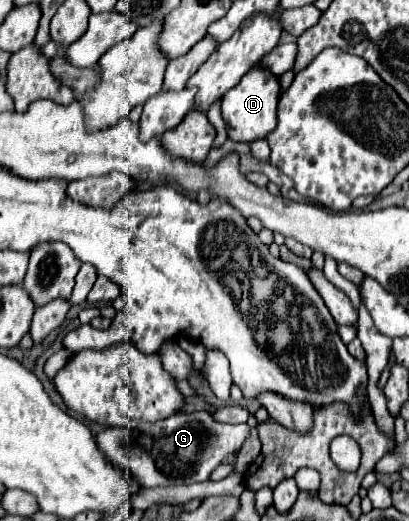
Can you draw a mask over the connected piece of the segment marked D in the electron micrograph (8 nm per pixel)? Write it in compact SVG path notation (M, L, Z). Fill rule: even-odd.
M254 65L250 73L246 73L242 81L234 85L230 91L226 91L222 97L222 117L226 121L228 137L234 141L248 143L270 133L270 129L274 129L276 125L278 97L280 97L280 79L262 65Z

